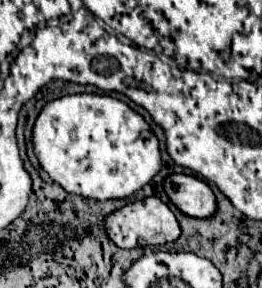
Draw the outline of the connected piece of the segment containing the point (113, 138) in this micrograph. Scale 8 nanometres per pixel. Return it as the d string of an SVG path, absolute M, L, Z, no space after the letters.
M74 94L46 104L34 124L34 152L66 192L92 200L128 198L162 170L160 144L148 122L128 104L102 94Z

